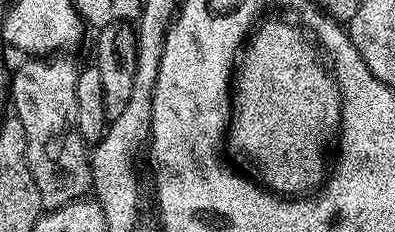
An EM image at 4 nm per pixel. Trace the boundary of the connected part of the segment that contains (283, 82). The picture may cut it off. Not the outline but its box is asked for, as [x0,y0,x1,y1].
[230,17,344,195]

